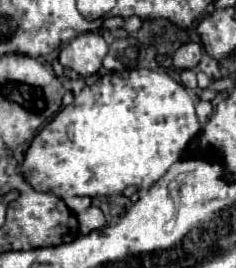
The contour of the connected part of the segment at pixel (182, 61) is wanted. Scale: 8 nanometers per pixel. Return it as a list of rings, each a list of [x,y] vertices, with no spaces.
[[[191,42],[191,44],[183,44],[175,56],[173,56],[173,64],[181,70],[187,70],[187,68],[195,68],[201,60],[201,46]]]

